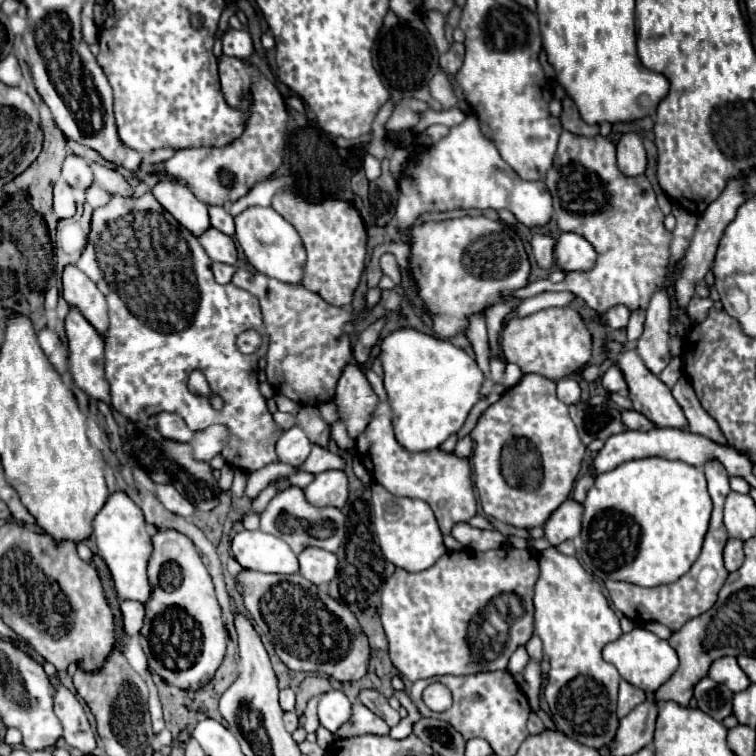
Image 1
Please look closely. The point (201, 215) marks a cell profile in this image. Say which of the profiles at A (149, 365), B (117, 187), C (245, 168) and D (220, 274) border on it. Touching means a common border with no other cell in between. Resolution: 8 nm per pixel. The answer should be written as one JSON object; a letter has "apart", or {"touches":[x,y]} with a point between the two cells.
{"A":{"touches":[173,217]},"B":"apart","C":{"touches":[188,189]},"D":"apart"}

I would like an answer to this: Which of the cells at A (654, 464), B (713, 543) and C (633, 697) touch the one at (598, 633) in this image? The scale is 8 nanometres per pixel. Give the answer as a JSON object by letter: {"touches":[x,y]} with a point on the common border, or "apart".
{"A":{"touches":[588,570]},"B":{"touches":[610,602]},"C":{"touches":[617,700]}}

